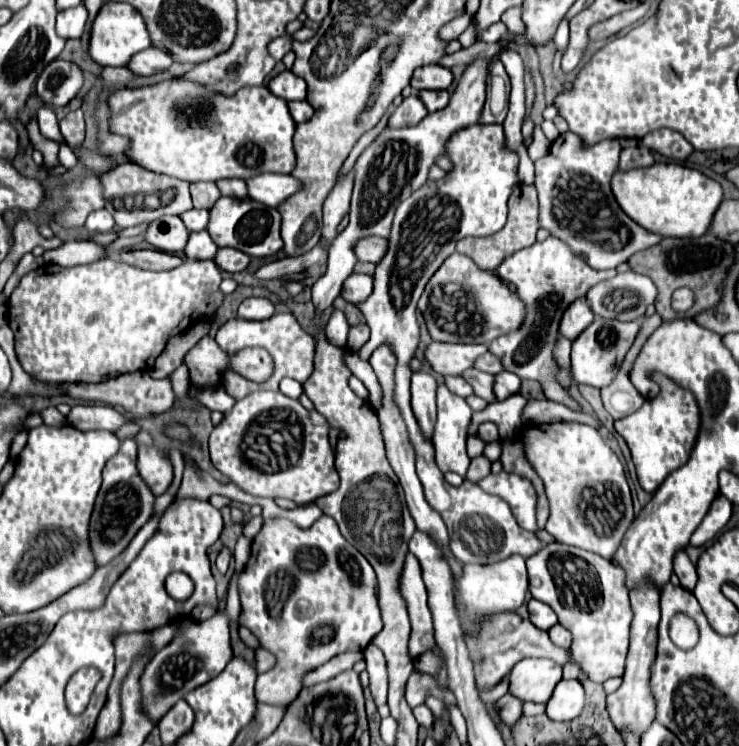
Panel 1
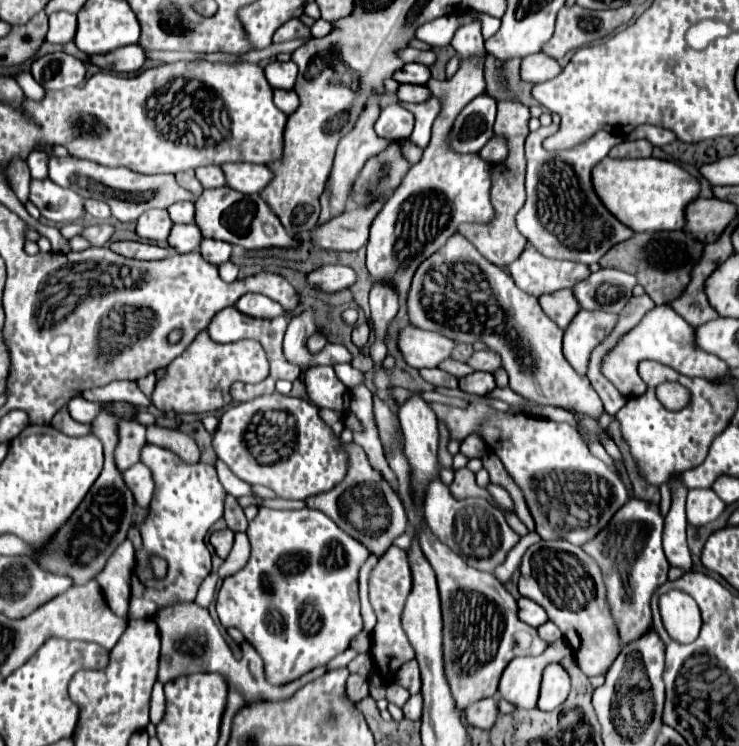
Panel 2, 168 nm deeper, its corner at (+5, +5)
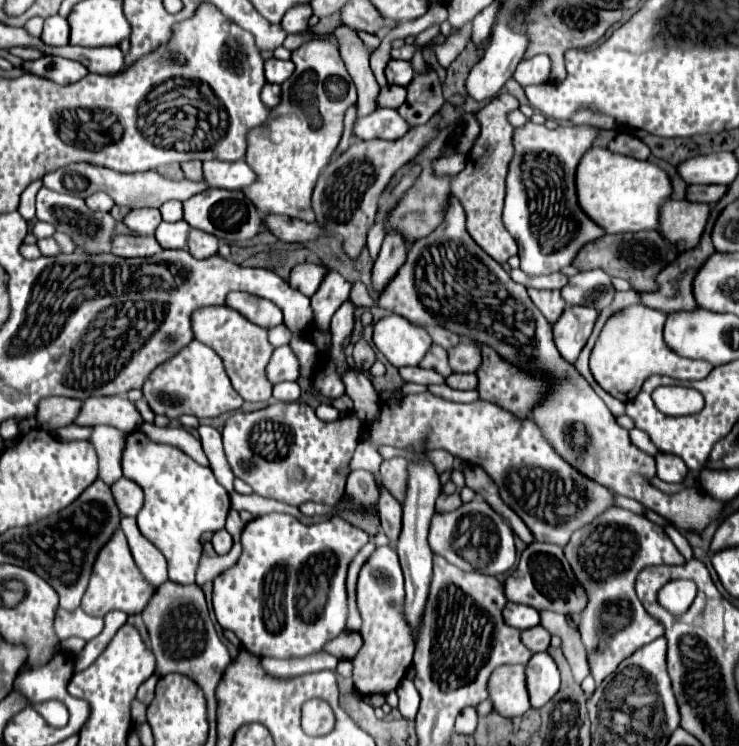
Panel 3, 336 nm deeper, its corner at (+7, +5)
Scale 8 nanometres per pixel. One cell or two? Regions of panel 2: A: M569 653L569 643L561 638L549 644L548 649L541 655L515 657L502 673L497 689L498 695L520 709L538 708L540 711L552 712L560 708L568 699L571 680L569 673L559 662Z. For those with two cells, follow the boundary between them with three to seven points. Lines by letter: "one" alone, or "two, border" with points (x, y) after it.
A: two, border (558, 662), (549, 664), (542, 672), (536, 702), (537, 707)

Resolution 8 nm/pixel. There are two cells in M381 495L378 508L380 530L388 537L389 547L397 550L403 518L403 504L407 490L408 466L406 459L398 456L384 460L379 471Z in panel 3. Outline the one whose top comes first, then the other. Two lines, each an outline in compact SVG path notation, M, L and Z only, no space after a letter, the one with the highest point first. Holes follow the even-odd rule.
M398 456L391 460L384 460L379 471L381 486L384 486L394 499L404 504L407 490L408 466L406 459Z
M380 486L381 495L378 508L380 530L388 537L389 547L397 550L397 540L400 537L401 523L403 518L403 504L392 497L384 486Z

